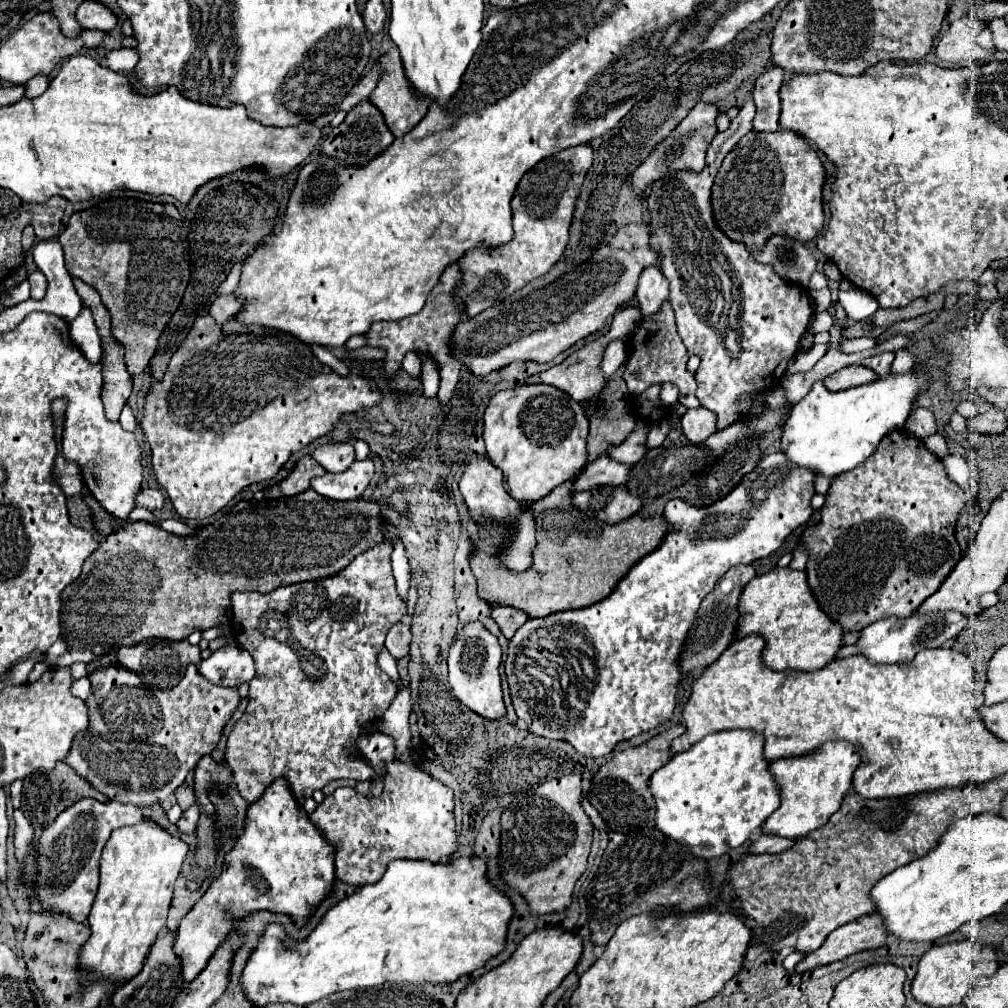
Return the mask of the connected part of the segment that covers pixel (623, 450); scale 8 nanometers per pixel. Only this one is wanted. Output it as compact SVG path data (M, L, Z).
M637 420L635 429L628 439L626 439L626 442L620 444L620 446L614 446L608 456L610 456L612 460L616 460L616 462L630 464L630 466L636 464L636 462L640 462L642 456L648 452L646 436L648 436L649 430L650 426L645 421Z

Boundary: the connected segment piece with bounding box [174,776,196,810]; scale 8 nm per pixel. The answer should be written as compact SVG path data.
M192 776L174 792L176 794L176 800L178 800L178 806L182 810L188 810L192 804L196 804L196 796L194 796L194 784L192 784Z

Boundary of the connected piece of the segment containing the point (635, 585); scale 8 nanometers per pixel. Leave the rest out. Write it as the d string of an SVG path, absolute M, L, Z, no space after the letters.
M776 452L776 454L768 454L768 456L764 456L762 458L762 462L756 466L756 470L754 472L750 472L748 476L744 476L744 480L724 498L724 500L720 500L720 502L716 502L716 504L712 504L712 506L708 506L708 508L694 508L694 506L690 506L690 504L686 504L684 500L670 500L668 504L666 504L666 510L664 510L664 518L666 518L666 522L668 524L672 524L672 530L668 532L668 536L664 538L664 542L660 544L660 548L656 548L652 554L648 554L648 556L644 556L632 570L630 570L630 574L628 576L624 576L622 580L620 580L620 584L616 586L616 590L608 596L608 598L604 598L604 600L600 600L600 602L596 602L596 604L592 604L592 606L588 606L588 608L580 608L580 610L566 610L566 612L556 612L556 614L550 614L550 616L546 616L546 618L528 618L518 630L516 630L516 634L514 634L514 638L510 640L510 648L508 648L508 658L504 660L504 668L506 668L506 678L508 678L508 688L510 688L510 696L512 696L512 704L514 704L514 710L516 710L516 716L518 716L518 720L520 722L524 722L524 726L526 726L526 730L528 732L532 732L532 734L536 734L536 736L544 736L544 738L548 738L548 740L566 740L566 742L570 742L580 754L586 754L586 756L594 756L594 758L600 758L600 756L606 756L606 754L610 754L612 750L614 750L614 746L618 744L618 742L622 742L622 740L630 740L630 738L634 738L634 736L638 736L638 734L642 734L642 732L648 732L648 730L652 730L652 728L656 728L658 724L662 724L662 722L668 722L670 718L672 718L672 712L674 712L674 706L676 706L676 690L678 690L678 684L680 684L680 668L676 668L678 666L678 654L680 654L680 648L682 648L682 644L684 644L684 640L686 640L686 634L688 634L688 630L692 628L692 622L694 622L694 618L696 618L696 610L698 610L698 606L700 606L700 602L704 600L704 596L706 594L710 594L712 592L712 588L716 586L716 582L732 568L732 566L738 566L738 564L750 564L750 562L754 562L754 560L760 560L760 558L766 558L766 556L770 556L770 554L774 554L782 544L784 544L784 540L798 528L798 526L802 526L802 524L806 524L808 522L808 518L812 516L812 506L810 506L810 500L812 500L812 496L816 494L816 490L814 490L814 480L816 480L816 472L808 472L808 468L796 468L796 464L788 464L788 456L784 456L784 452Z

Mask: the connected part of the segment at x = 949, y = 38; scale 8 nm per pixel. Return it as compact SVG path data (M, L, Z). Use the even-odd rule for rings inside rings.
M972 14L950 22L946 34L936 46L936 56L944 62L954 62L958 66L966 66L978 60L990 60L990 52L980 48L976 42L976 36L982 28L984 22L980 22Z

